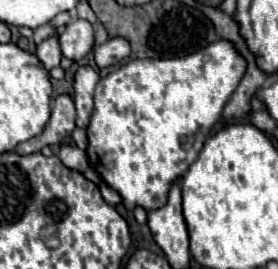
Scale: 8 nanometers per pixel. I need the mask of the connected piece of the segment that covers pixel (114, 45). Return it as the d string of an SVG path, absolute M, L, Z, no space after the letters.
M122 36L110 38L110 40L106 40L104 44L96 46L96 50L94 50L96 64L98 64L100 68L112 66L112 64L124 60L128 54L130 54L130 44L128 44L128 40L122 38Z

